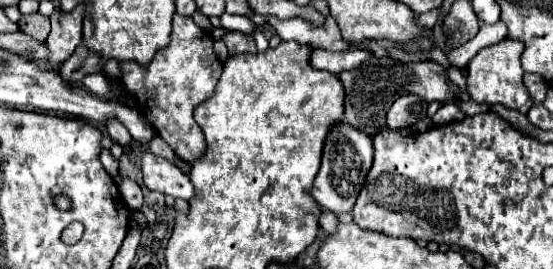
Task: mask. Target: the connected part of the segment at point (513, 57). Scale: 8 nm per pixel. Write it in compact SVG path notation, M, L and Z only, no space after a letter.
M504 39L500 43L494 43L490 47L480 49L474 59L468 63L468 93L476 103L488 103L488 105L504 105L508 109L516 109L520 113L528 113L532 107L532 99L522 83L524 69L520 65L524 45L514 39Z

